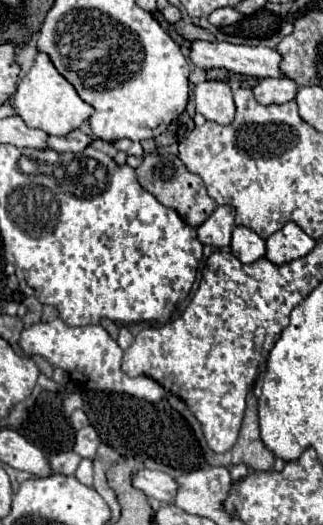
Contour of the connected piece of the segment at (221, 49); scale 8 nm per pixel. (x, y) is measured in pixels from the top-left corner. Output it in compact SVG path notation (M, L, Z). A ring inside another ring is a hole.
M194 41L190 47L190 59L202 69L222 67L232 73L266 79L266 77L286 77L280 69L282 55L270 47L250 47L234 43L208 43Z

